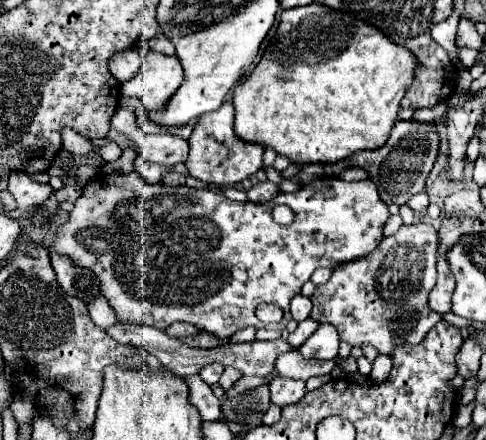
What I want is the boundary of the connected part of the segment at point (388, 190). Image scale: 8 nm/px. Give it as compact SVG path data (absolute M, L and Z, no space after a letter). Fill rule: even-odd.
M414 119L398 121L390 133L390 139L386 141L386 145L378 147L376 151L374 149L372 151L358 151L358 153L350 155L348 159L336 163L334 167L342 171L350 163L350 165L358 165L358 167L366 169L370 179L376 183L378 193L384 199L384 203L406 205L410 201L410 197L424 191L426 179L434 167L436 157L438 157L438 149L440 149L440 137L438 137L432 123L420 123Z

